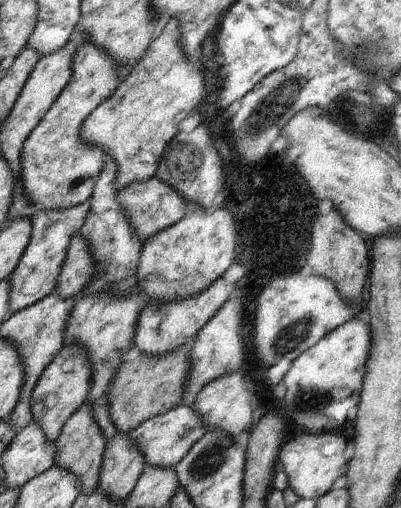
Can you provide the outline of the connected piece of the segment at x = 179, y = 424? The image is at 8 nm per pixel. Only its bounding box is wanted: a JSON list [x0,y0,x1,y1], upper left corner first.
[128,404,206,469]

